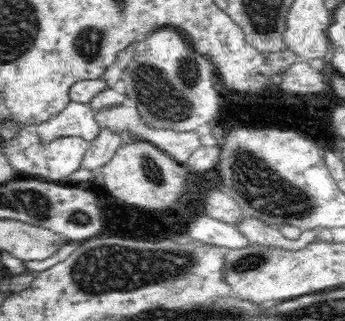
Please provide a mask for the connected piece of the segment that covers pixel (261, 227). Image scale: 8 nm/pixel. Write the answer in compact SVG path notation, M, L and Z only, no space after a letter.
M248 217L238 225L239 230L253 244L284 248L287 251L298 251L316 241L317 230L309 229L302 232L298 239L289 239L278 227L272 227L259 219Z

